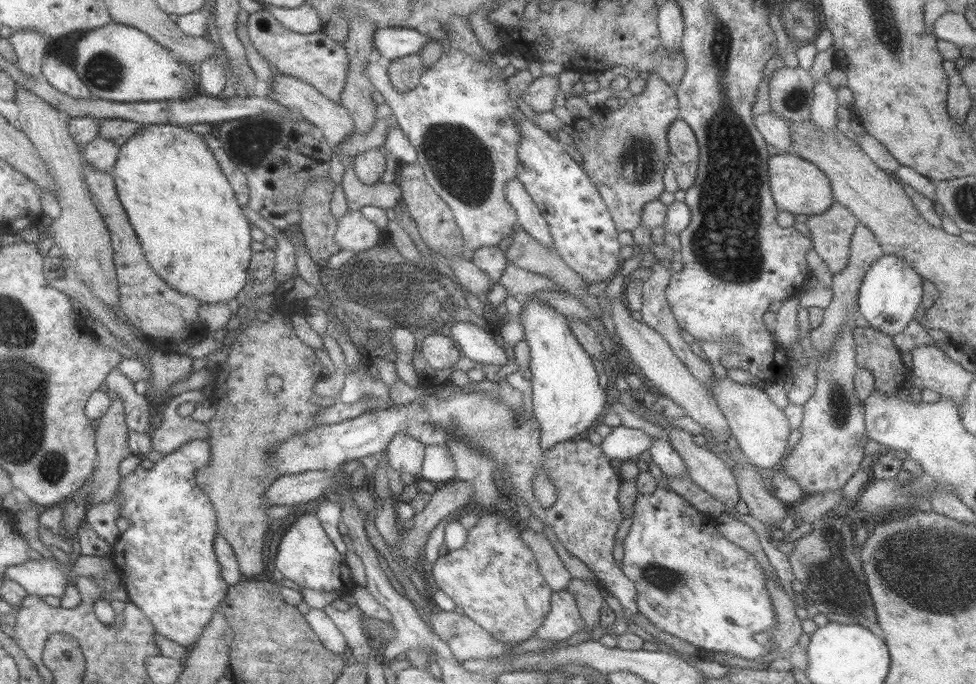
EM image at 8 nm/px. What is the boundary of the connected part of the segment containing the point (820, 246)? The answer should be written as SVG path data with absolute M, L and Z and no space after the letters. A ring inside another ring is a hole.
M835 201L823 214L808 215L813 248L836 275L846 268L850 258L852 235L859 224L854 214Z

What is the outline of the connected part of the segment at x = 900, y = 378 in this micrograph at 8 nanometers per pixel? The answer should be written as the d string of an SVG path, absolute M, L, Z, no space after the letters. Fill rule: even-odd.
M854 326L853 343L856 366L873 372L875 390L888 396L897 394L908 374L893 335L872 327Z

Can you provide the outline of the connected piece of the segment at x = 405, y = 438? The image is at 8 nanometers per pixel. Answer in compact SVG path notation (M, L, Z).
M399 432L387 444L387 455L391 466L400 474L409 472L419 478L425 457L425 444L413 436Z

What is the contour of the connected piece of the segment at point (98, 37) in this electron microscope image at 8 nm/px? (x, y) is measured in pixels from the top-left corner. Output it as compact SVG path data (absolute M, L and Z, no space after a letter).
M105 24L100 30L87 31L76 48L74 70L80 75L92 95L114 102L160 101L187 96L185 74L181 60L168 47L159 45L148 34L125 24Z

